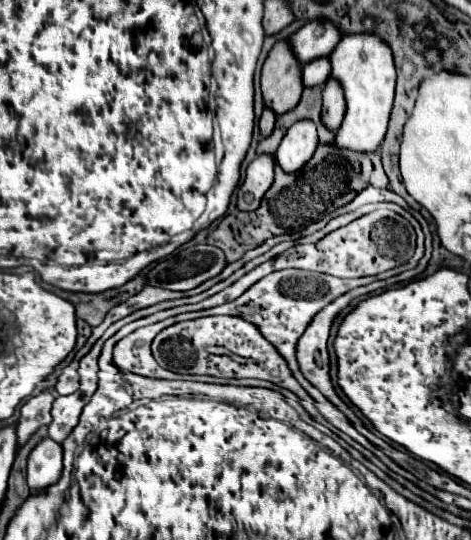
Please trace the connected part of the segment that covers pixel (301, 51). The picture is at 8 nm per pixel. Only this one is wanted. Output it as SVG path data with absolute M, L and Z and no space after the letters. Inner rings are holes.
M313 20L307 22L301 30L297 30L289 44L301 64L307 64L315 58L331 54L331 50L339 44L339 30L335 30L335 24L331 20Z

